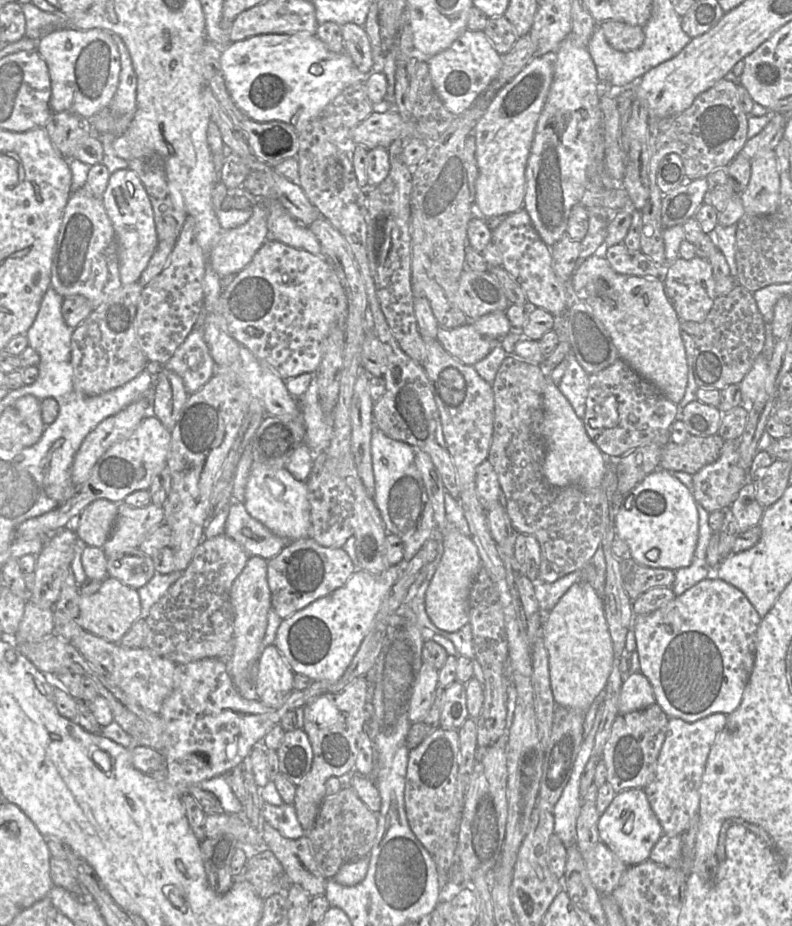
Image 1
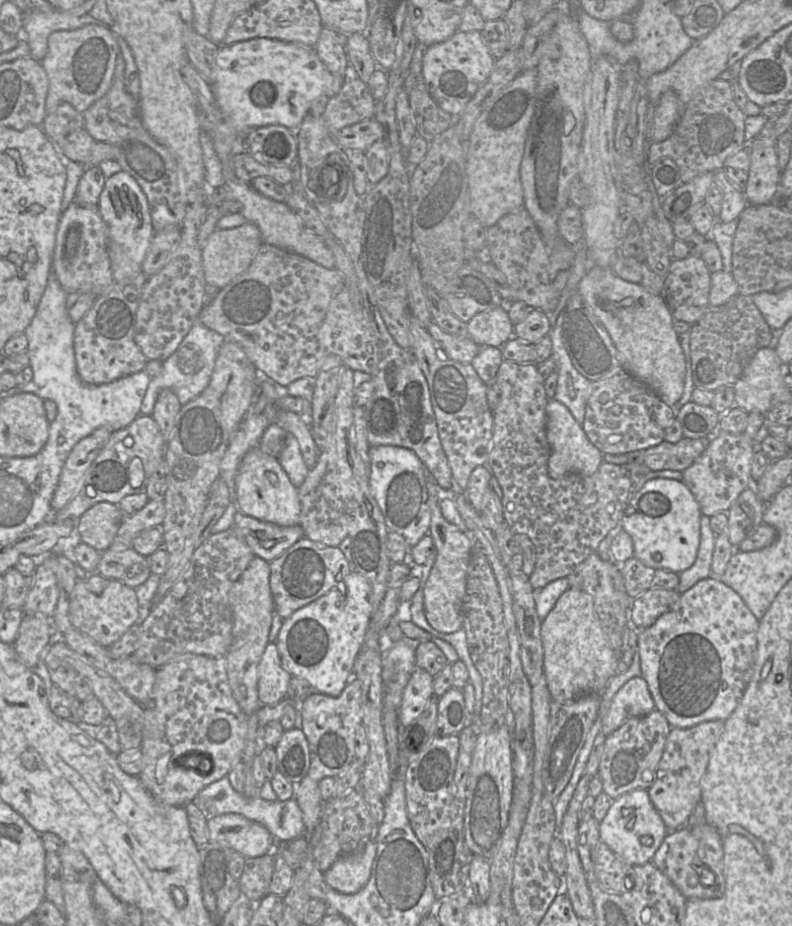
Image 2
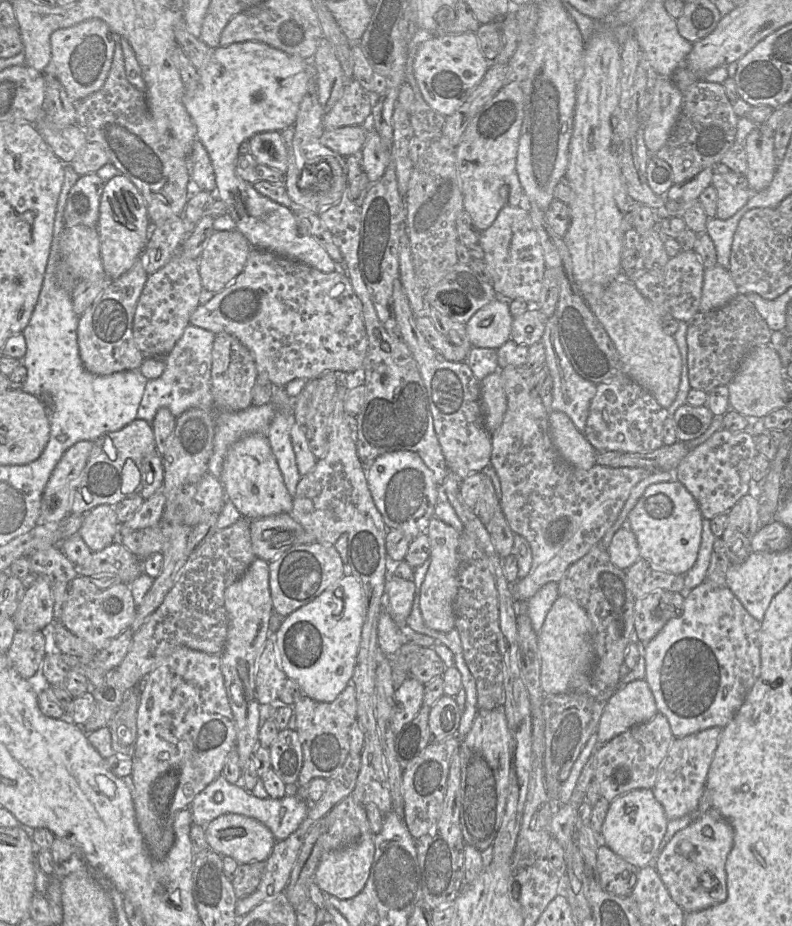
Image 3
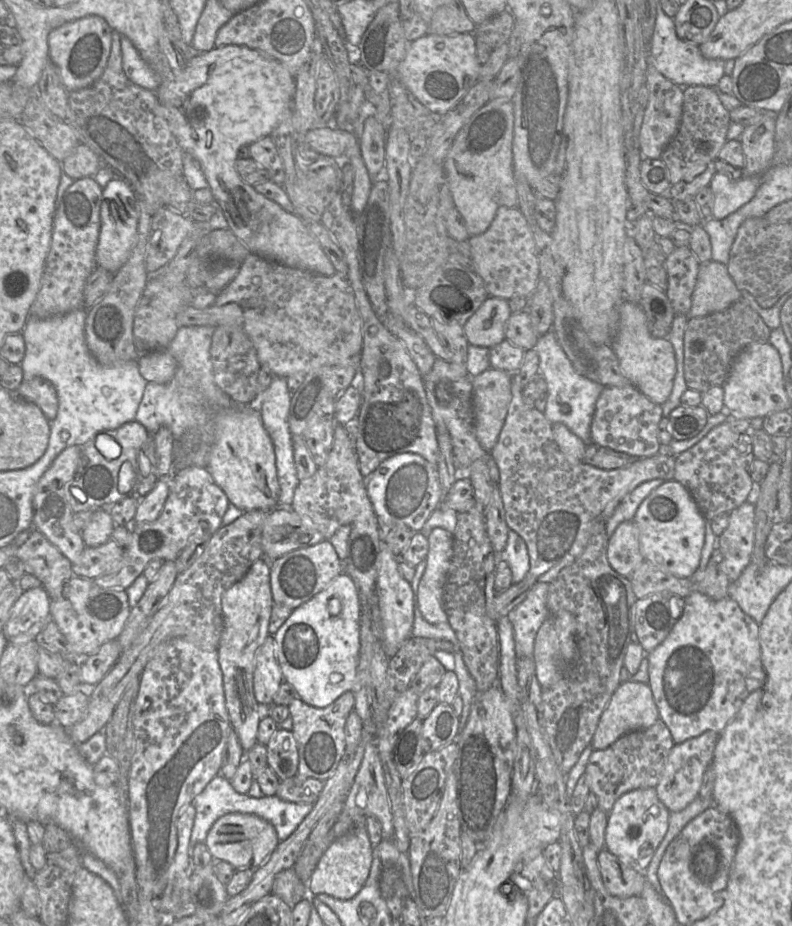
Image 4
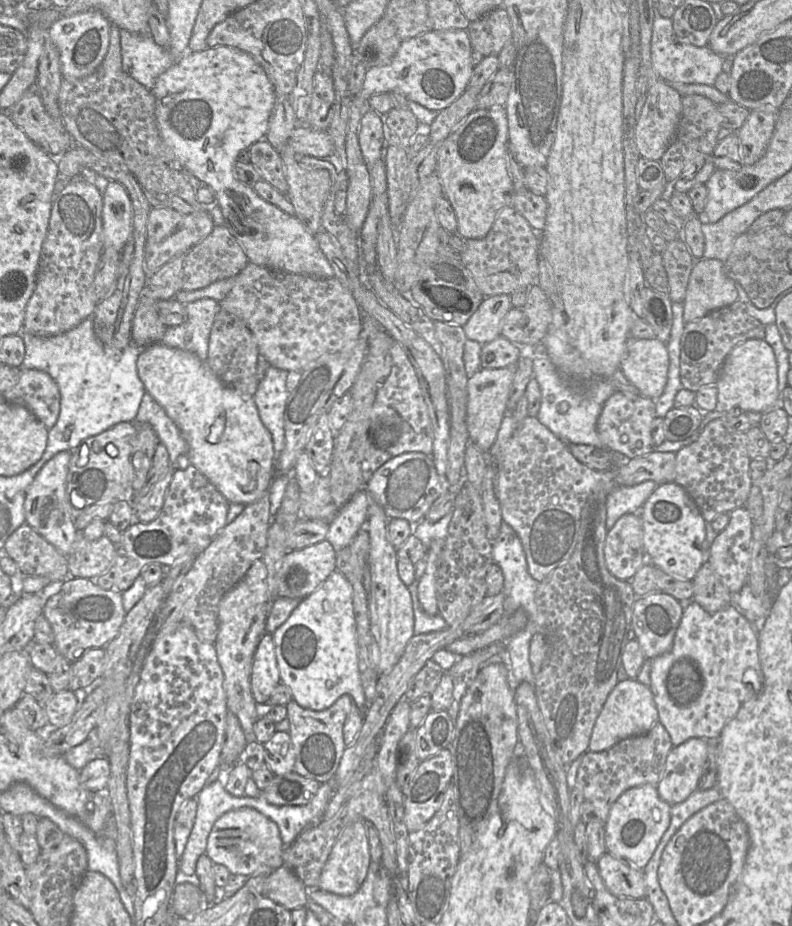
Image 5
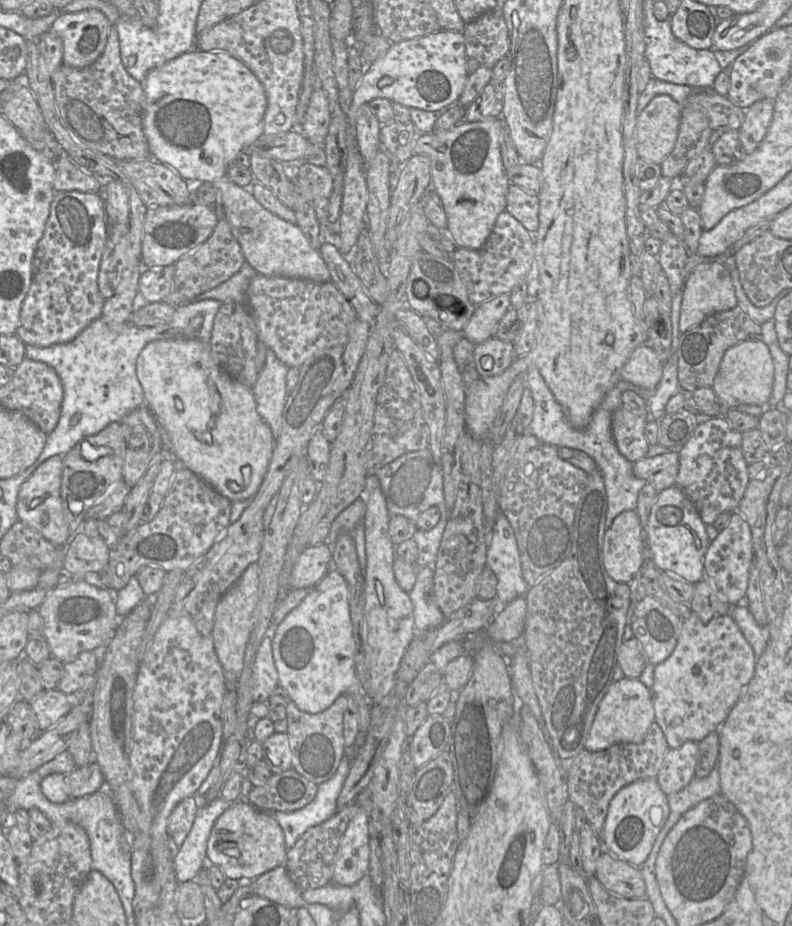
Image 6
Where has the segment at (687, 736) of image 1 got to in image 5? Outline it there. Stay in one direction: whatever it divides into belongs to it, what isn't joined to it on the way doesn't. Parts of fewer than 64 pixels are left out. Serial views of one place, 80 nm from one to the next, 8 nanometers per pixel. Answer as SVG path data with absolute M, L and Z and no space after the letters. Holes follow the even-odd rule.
M690 738L669 752L661 779L656 784L659 796L669 805L686 800L698 788L706 761L709 740Z

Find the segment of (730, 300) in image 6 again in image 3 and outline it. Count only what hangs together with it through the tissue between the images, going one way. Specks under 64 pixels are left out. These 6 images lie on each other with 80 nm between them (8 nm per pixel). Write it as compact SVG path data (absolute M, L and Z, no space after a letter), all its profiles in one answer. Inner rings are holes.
M719 264L707 268L704 271L700 312L723 307L738 294L738 288L729 270Z

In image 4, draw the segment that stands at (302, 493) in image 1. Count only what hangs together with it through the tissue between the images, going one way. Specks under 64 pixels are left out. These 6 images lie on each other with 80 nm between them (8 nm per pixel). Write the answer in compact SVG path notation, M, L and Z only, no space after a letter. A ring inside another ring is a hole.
M239 406L215 415L215 437L207 469L236 507L244 512L271 511L278 507L280 495L273 442L257 407Z

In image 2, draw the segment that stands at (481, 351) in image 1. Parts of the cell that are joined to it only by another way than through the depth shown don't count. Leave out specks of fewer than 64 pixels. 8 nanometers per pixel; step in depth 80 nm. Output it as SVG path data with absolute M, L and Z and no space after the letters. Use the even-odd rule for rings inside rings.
M430 322L427 331L439 345L443 355L451 360L470 364L479 353L478 346L469 336L458 337L446 333L436 323Z

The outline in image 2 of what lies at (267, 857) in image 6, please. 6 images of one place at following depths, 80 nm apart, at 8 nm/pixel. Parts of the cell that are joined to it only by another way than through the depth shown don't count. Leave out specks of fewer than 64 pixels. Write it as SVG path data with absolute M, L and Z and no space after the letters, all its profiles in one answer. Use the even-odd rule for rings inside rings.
M239 814L208 817L209 841L227 843L246 859L263 856L274 849L276 840L261 824Z

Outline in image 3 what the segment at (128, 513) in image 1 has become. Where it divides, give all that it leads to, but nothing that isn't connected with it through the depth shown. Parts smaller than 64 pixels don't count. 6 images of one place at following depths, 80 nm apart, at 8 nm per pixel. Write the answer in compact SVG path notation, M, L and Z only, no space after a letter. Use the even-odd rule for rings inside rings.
M159 491L149 499L146 499L134 515L120 524L119 535L128 534L135 530L143 530L158 524L163 516L166 498L163 491Z

